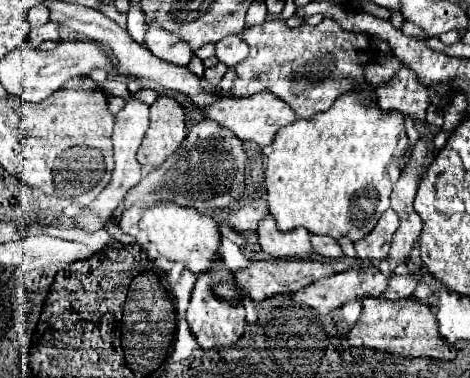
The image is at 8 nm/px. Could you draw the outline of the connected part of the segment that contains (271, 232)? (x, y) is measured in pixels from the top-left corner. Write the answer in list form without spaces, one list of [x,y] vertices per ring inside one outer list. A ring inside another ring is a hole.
[[[269,214],[265,220],[261,220],[257,236],[261,250],[273,258],[309,258],[313,250],[309,232],[305,232],[305,228],[295,228],[293,232],[277,232],[277,222]]]

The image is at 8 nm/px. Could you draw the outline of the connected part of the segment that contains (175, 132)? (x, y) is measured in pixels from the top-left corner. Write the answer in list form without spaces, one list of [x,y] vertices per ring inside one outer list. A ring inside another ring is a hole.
[[[159,96],[151,104],[151,124],[145,134],[137,160],[145,168],[157,168],[169,158],[187,136],[185,108],[171,96]]]

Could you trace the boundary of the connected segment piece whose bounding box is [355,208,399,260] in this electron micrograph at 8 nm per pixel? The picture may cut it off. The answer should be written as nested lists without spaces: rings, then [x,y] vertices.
[[[393,208],[385,210],[385,214],[381,214],[381,220],[373,228],[373,232],[365,236],[365,240],[357,240],[355,250],[359,258],[369,258],[369,260],[387,258],[391,236],[397,228],[399,228],[399,216],[393,212]]]

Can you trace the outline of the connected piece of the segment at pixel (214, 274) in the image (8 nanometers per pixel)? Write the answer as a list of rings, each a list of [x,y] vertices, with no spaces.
[[[217,258],[207,272],[197,276],[189,308],[187,308],[187,322],[191,332],[195,334],[201,348],[223,348],[223,346],[235,346],[237,340],[243,336],[245,326],[245,308],[241,304],[229,304],[227,300],[221,300],[213,292],[213,284],[221,284],[221,280],[229,280],[233,284],[233,272],[225,266],[221,258]]]

